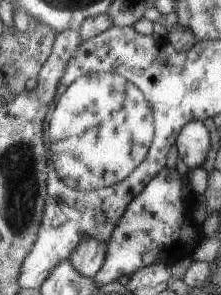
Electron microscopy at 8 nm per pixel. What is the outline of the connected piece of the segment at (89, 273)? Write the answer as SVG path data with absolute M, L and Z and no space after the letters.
M88 235L82 237L77 248L69 254L71 267L83 277L93 277L104 262L106 249L107 243Z

